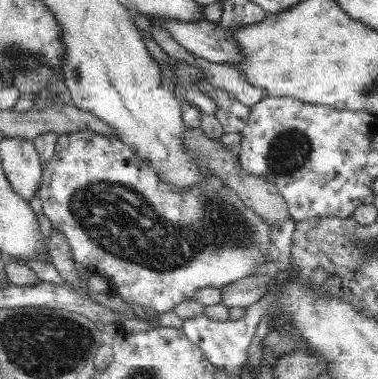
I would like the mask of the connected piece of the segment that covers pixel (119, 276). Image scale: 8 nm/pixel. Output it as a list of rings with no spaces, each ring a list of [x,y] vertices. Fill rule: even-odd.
[[[89,130],[78,131],[77,133],[67,133],[61,135],[56,145],[54,156],[44,165],[42,175],[42,184],[38,190],[42,205],[42,213],[45,215],[51,224],[52,233],[61,233],[66,238],[66,242],[71,248],[74,262],[85,264],[87,270],[91,273],[98,274],[106,278],[111,285],[109,295],[119,296],[127,303],[127,306],[136,310],[139,314],[143,314],[144,310],[151,309],[158,312],[160,315],[164,312],[172,310],[173,306],[180,302],[185,302],[189,296],[205,287],[225,286],[231,282],[241,280],[245,275],[253,275],[257,270],[266,268],[271,260],[276,260],[277,250],[271,244],[273,230],[263,223],[262,218],[253,213],[249,207],[245,206],[237,194],[226,185],[221,178],[211,173],[211,182],[205,186],[199,186],[187,194],[182,194],[178,190],[174,190],[174,186],[166,186],[156,174],[153,168],[150,168],[149,163],[138,158],[123,142],[118,138],[107,137],[98,133],[93,133]],[[189,234],[195,236],[195,242],[189,240]]]

